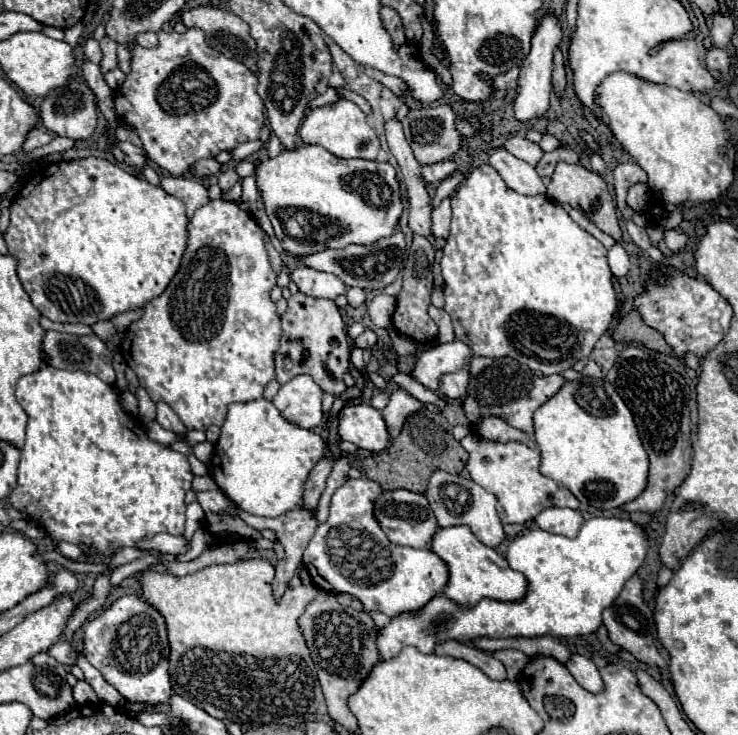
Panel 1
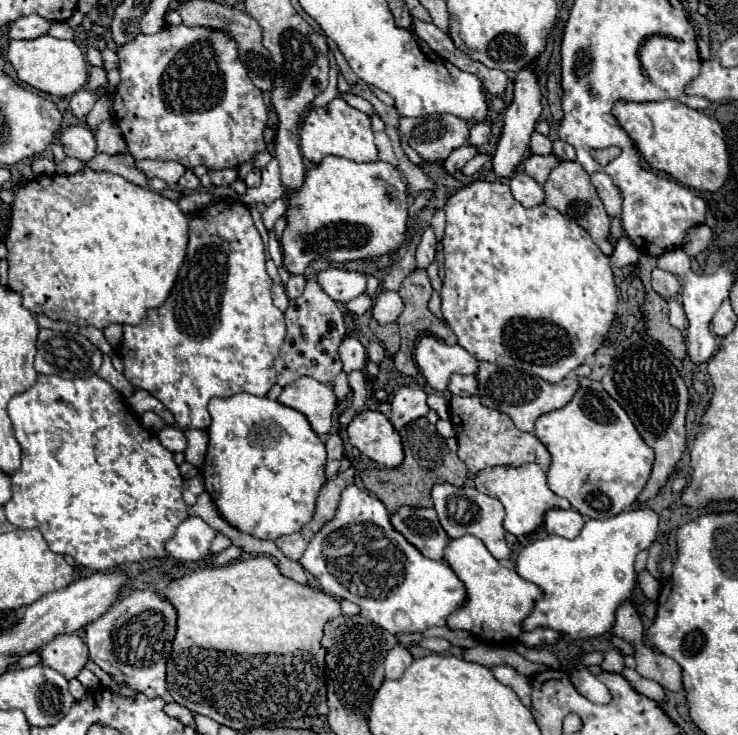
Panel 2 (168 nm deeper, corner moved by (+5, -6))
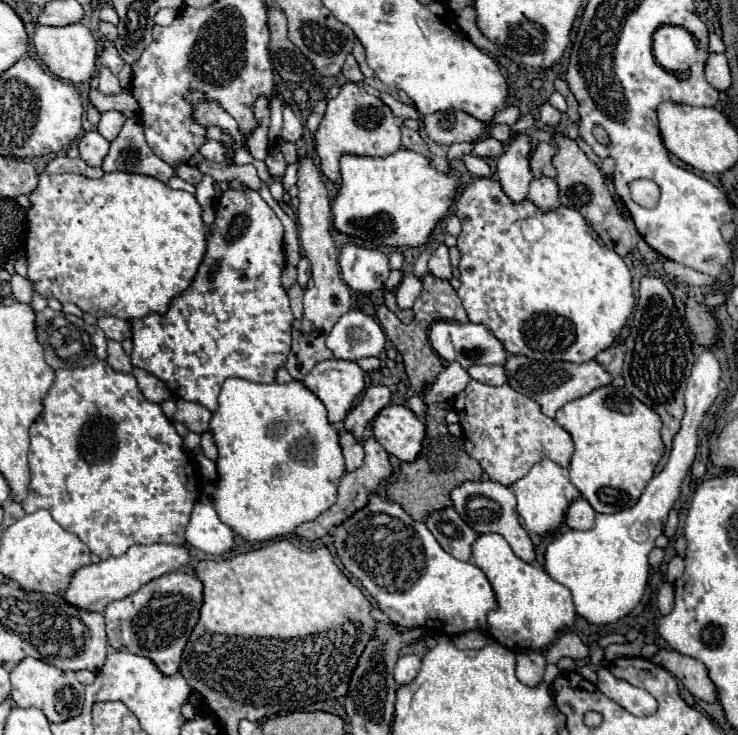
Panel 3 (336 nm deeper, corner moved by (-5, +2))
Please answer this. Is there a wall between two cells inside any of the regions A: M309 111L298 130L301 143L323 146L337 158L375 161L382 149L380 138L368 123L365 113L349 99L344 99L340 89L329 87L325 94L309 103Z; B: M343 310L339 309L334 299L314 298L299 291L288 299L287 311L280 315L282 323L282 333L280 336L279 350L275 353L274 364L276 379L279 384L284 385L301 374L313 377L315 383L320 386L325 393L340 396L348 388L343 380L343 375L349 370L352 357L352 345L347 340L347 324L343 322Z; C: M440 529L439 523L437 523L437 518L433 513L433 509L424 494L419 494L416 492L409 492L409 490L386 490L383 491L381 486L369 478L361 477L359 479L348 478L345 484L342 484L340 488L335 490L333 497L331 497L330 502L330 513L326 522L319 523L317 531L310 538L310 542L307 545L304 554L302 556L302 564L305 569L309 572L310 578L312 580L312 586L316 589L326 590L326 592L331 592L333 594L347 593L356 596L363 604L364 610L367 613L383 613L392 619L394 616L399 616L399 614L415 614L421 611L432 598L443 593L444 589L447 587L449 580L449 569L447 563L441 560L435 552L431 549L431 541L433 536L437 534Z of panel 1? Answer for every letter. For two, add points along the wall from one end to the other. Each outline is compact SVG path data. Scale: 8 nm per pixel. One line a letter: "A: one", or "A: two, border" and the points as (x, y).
A: two, border (343, 99), (341, 98), (338, 101), (310, 109)
B: one
C: two, border (383, 491), (374, 501), (373, 514), (384, 533), (394, 543), (400, 545), (430, 548)

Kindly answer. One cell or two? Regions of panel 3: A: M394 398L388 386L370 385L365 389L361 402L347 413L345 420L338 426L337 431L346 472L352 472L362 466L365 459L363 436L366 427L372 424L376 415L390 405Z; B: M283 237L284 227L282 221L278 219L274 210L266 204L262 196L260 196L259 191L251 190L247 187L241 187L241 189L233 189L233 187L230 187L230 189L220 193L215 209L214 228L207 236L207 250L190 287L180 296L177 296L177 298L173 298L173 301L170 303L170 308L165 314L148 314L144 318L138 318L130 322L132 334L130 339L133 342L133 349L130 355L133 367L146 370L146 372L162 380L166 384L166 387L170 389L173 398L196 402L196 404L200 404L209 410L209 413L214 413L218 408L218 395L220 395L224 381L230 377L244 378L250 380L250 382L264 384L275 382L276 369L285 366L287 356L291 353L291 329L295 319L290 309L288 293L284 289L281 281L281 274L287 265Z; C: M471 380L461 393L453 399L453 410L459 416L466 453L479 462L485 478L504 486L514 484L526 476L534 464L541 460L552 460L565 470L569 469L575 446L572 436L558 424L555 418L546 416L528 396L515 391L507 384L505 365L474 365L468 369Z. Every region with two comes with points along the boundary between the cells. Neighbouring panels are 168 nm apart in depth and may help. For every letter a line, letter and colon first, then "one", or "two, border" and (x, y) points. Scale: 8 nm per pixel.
A: two, border (340, 425), (351, 433), (362, 441)
B: one
C: two, border (471, 379), (473, 378), (492, 385), (506, 383)

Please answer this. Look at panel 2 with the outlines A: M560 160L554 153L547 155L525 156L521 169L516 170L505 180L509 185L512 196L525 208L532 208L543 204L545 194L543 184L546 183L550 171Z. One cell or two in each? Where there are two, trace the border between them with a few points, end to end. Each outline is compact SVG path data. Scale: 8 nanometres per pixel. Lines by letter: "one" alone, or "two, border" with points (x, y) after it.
A: two, border (521, 169), (532, 177), (542, 185)

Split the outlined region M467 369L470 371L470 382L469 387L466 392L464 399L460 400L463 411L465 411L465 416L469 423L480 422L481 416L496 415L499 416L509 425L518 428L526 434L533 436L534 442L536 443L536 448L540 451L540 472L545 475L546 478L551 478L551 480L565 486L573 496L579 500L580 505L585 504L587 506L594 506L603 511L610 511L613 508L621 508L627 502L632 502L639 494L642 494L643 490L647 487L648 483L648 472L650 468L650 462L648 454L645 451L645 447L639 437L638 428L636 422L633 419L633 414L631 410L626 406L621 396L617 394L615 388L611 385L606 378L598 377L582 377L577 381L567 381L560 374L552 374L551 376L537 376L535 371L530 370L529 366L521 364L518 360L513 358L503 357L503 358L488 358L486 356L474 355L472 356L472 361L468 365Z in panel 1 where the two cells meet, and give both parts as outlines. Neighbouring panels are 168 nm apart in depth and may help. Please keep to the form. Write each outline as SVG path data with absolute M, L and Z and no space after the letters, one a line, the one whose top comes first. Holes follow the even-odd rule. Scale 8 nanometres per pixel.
M474 355L467 369L470 382L464 399L460 400L469 423L480 422L481 416L496 415L526 434L534 435L534 412L557 394L568 381L560 374L537 376L529 366L513 358L488 358Z
M582 377L565 383L557 394L537 408L533 419L533 439L540 451L541 474L565 486L579 500L580 505L594 506L603 511L620 509L647 487L650 462L633 414L606 378Z

